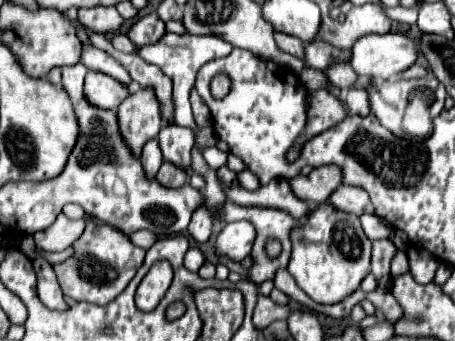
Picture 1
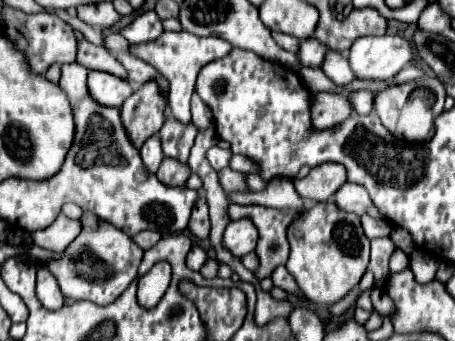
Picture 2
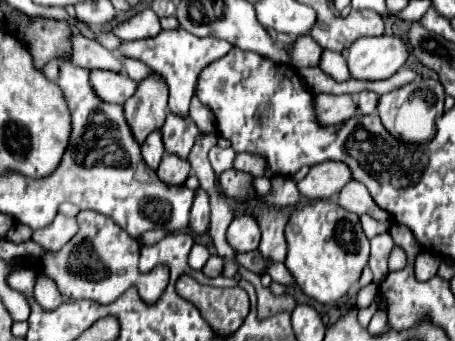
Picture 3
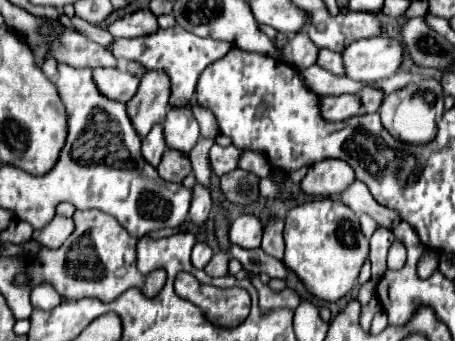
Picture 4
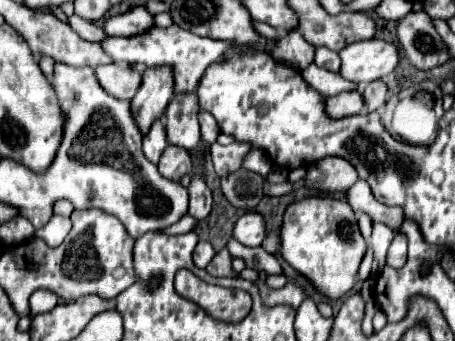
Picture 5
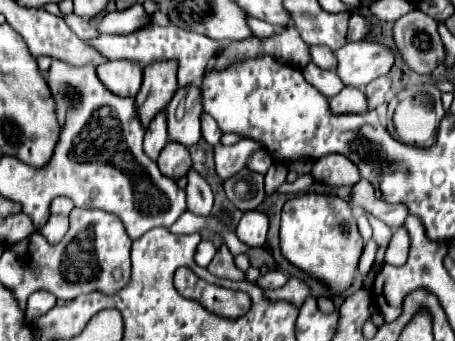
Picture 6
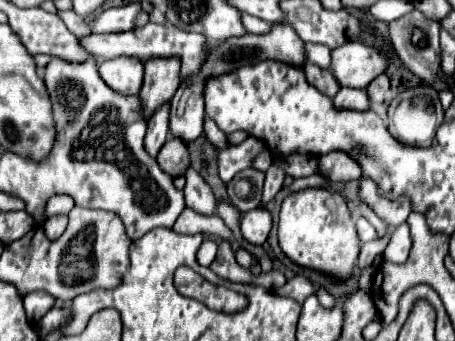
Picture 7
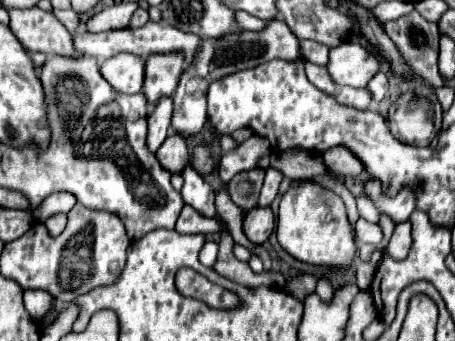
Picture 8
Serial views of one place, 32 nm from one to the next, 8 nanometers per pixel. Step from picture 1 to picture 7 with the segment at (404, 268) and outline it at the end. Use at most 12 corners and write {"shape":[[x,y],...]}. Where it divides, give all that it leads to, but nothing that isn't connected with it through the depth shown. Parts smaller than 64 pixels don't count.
{"shape":[[406,224],[392,234],[384,260],[406,262],[410,252],[410,230]]}

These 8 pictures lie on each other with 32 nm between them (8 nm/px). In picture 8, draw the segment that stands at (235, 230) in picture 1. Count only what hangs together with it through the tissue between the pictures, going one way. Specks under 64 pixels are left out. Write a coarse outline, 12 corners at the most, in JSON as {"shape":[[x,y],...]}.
{"shape":[[270,208],[246,212],[242,230],[254,244],[264,244],[274,230]]}

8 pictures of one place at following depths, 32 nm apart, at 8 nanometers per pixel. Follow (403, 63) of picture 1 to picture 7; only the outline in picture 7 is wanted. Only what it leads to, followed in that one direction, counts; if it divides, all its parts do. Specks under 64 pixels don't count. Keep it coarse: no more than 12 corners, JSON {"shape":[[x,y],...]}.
{"shape":[[364,42],[332,50],[330,70],[342,86],[366,88],[390,64]]}

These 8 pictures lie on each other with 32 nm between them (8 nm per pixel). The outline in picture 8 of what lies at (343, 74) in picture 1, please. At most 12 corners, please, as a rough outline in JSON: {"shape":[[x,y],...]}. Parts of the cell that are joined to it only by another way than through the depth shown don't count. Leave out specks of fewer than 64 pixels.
{"shape":[[302,40],[304,60],[328,64],[328,46]]}

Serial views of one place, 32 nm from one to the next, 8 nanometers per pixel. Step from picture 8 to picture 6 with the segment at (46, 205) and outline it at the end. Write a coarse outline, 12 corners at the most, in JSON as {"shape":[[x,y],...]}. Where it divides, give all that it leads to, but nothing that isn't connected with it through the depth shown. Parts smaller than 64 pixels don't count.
{"shape":[[56,198],[50,204],[52,214],[68,216],[72,200]]}

